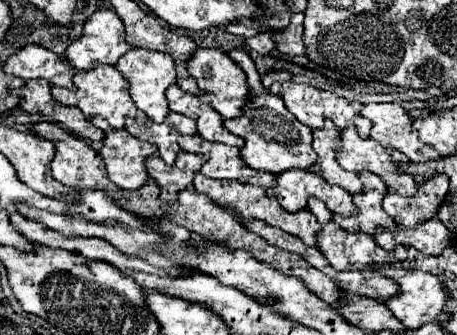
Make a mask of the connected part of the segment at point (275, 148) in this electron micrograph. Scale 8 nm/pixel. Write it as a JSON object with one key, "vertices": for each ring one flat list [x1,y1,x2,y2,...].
{"vertices":[[234,49,228,53,228,57,242,67,246,73,248,83,248,103,242,107,242,115,234,119,224,121,224,129,244,139,244,147,240,149,240,157,246,165,252,169,268,171,268,173,280,173,284,169,308,169,316,161,316,153,312,149,312,129,302,125,296,117,288,113,284,107,284,101,276,95,272,95,268,89,264,89,260,75,254,67,254,61,244,49]]}

